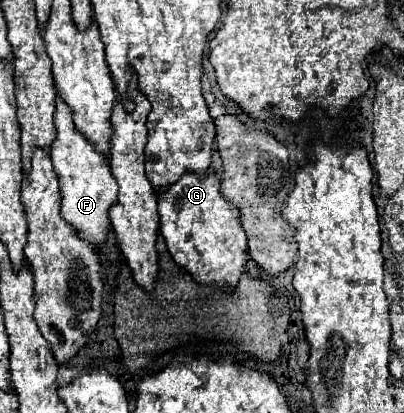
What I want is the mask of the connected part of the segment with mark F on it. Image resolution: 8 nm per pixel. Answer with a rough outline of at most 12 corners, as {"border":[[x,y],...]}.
{"border":[[56,95],[62,217],[96,249],[118,185]]}

